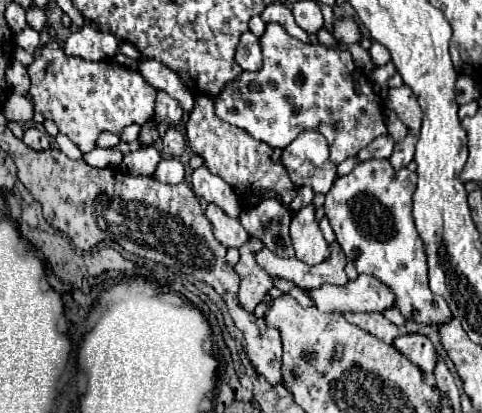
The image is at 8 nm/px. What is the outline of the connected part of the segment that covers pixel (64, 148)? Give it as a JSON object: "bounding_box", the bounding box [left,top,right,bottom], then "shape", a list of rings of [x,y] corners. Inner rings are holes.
{"bounding_box":[55,134,81,158],"shape":[[[59,134],[55,140],[57,140],[57,144],[59,144],[59,150],[61,150],[61,152],[65,152],[69,158],[81,158],[79,148],[77,148],[77,146],[67,138],[67,136]]]}

